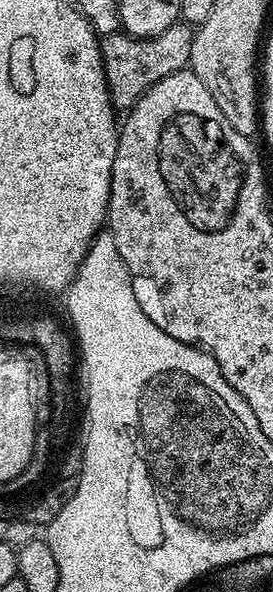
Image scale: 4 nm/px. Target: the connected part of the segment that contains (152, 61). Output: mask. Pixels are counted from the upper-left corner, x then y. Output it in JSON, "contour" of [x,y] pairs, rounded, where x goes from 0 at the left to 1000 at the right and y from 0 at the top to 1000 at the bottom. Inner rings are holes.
{"contour":[[[678,37],[615,44],[601,57],[568,61],[469,61],[436,51],[377,59],[366,68],[374,117],[388,127],[388,144],[403,154],[403,171],[421,184],[473,186],[560,142],[615,125],[645,125],[685,113],[703,91],[714,49]]]}

